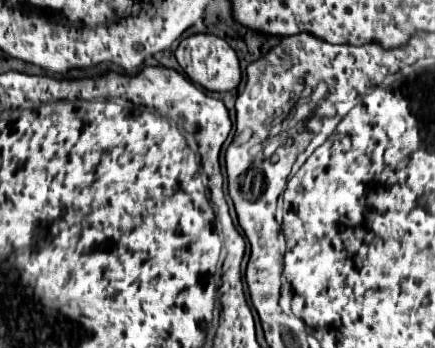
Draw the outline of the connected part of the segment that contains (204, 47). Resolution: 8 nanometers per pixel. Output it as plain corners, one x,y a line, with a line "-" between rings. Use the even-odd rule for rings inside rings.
199,33
199,35
191,35
185,37
177,51
175,57
183,69
183,73
197,85
205,87
207,91
215,91
215,93
223,93
223,91
233,91
237,89
237,85
241,83
241,67
239,67
239,59
237,53
229,47
229,43
223,43
221,37
211,35
211,33

